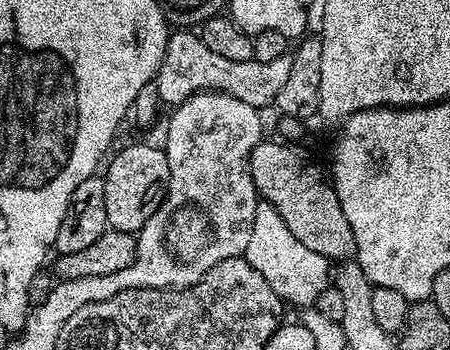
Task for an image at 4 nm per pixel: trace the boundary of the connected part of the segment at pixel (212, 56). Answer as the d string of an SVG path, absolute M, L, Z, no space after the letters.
M180 28L169 33L164 59L154 79L154 87L164 102L179 104L185 102L191 94L199 94L201 90L221 90L224 94L234 96L246 104L257 108L271 107L275 103L282 84L290 77L291 53L278 56L278 60L258 62L250 60L226 60L226 56L218 56L218 52L210 52L200 39L199 33Z

